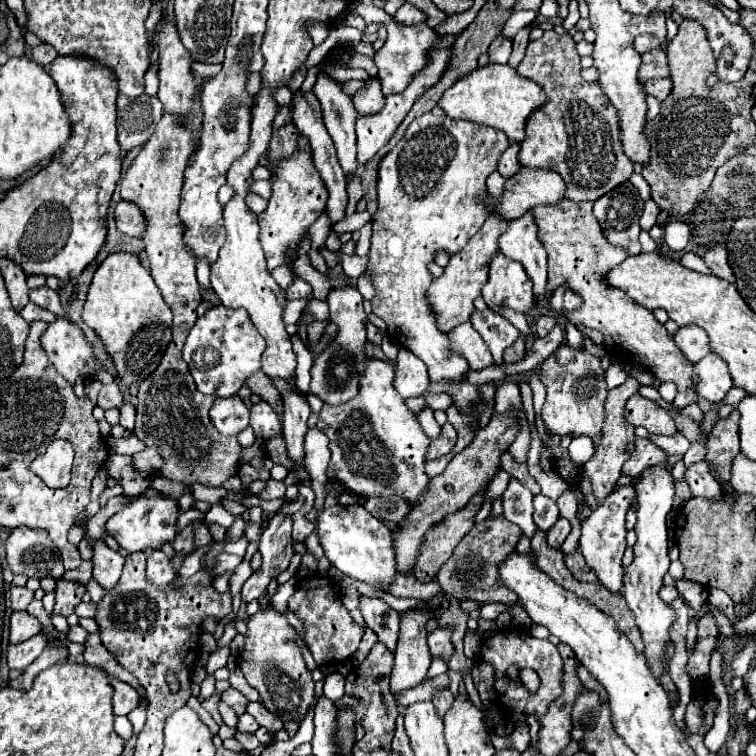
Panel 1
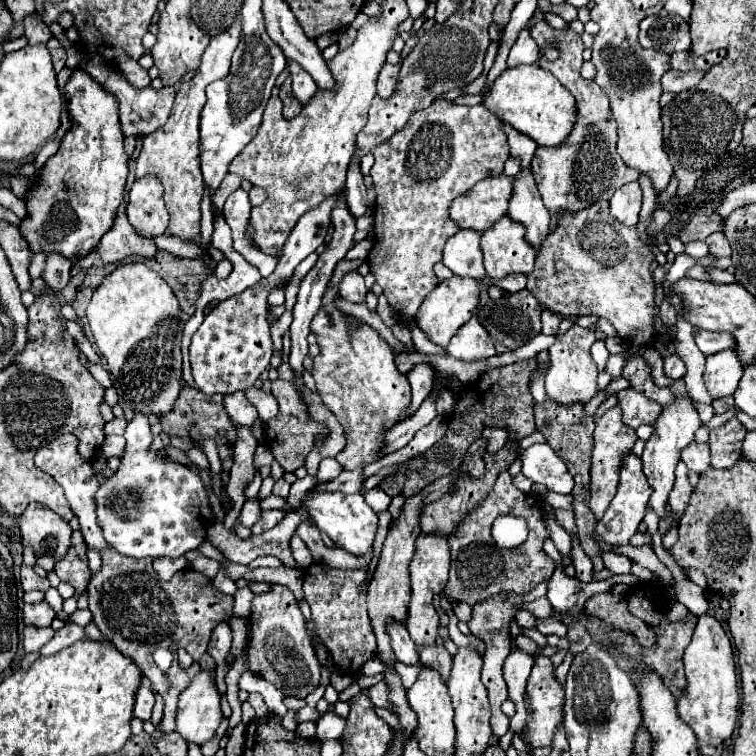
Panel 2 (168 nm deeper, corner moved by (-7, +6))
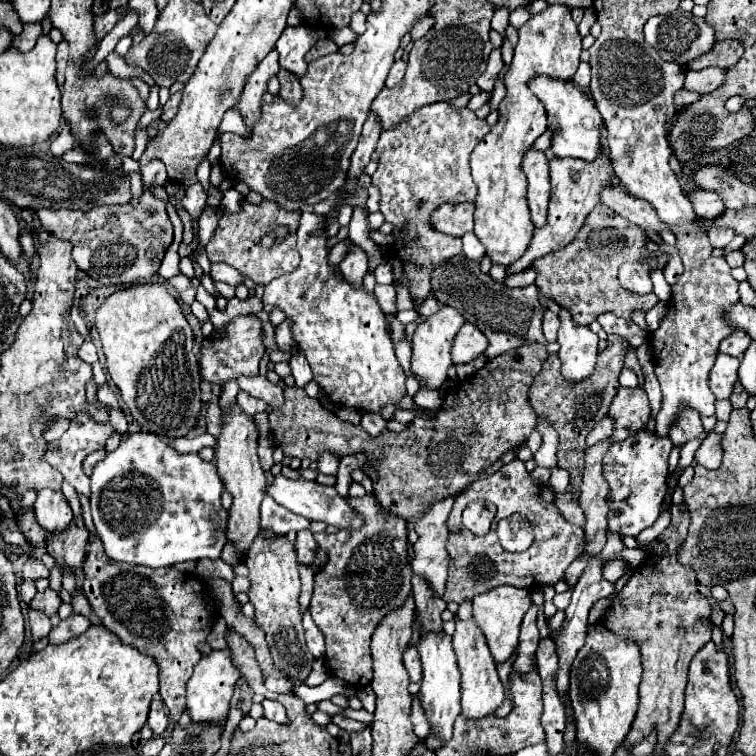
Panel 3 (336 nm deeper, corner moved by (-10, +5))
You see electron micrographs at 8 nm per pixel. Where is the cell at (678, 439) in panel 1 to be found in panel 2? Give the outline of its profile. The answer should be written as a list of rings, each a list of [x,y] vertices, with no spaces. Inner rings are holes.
[[[737,407],[727,411],[724,414],[715,415],[708,423],[705,423],[705,426],[707,426],[710,430],[718,428],[724,425],[731,418],[733,418],[736,415],[736,412],[737,412]]]

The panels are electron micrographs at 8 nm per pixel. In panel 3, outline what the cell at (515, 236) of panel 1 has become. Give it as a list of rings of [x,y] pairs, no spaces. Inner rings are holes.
[[[533,148],[527,150],[521,164],[527,176],[527,200],[531,208],[531,220],[535,228],[543,228],[547,224],[547,204],[549,204],[549,172],[547,172],[547,158],[543,152]]]

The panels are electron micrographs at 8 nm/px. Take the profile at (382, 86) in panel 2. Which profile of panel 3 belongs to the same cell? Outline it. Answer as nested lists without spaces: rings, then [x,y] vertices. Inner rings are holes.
[[[397,60],[397,62],[391,66],[391,70],[389,70],[389,76],[387,76],[387,80],[385,80],[385,86],[387,86],[387,88],[395,88],[395,86],[401,82],[401,78],[403,78],[405,68],[407,68],[407,64],[405,64],[403,60]]]

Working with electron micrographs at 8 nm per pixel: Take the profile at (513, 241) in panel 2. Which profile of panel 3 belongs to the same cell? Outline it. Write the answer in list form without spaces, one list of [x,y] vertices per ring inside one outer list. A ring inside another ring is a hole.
[[[549,6],[531,16],[519,28],[519,42],[515,46],[513,62],[505,74],[507,96],[499,104],[499,122],[471,152],[471,174],[477,184],[475,236],[483,242],[491,264],[511,266],[529,248],[535,226],[531,224],[527,206],[527,178],[521,172],[521,160],[535,138],[547,130],[547,116],[543,104],[529,92],[527,82],[537,74],[547,74],[559,80],[573,78],[579,66],[581,36],[565,6]]]

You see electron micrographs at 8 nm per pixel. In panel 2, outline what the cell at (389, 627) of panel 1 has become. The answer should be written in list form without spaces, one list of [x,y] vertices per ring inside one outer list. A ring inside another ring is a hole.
[[[390,621],[388,623],[388,635],[392,639],[392,649],[396,653],[396,659],[404,665],[418,665],[420,655],[418,655],[418,649],[412,647],[412,639],[410,639],[406,627],[402,623]]]

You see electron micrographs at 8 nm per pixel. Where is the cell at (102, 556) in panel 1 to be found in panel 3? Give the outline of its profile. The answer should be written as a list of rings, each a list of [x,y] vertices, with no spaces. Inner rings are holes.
[[[79,412],[79,416],[75,416],[69,424],[69,430],[47,444],[47,452],[45,452],[45,462],[49,462],[53,468],[57,468],[63,478],[77,490],[77,494],[83,494],[83,496],[91,496],[91,488],[89,488],[89,476],[83,472],[83,460],[95,452],[95,450],[101,450],[105,448],[105,442],[107,438],[111,436],[111,426],[109,424],[95,424],[85,412]]]

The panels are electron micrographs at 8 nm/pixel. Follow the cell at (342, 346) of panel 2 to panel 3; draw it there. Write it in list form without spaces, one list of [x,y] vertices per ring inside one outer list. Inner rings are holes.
[[[301,212],[299,228],[297,228],[297,242],[299,242],[299,254],[301,264],[291,274],[283,274],[275,280],[271,280],[265,286],[263,300],[269,304],[275,304],[281,308],[293,322],[293,338],[297,340],[299,348],[305,350],[307,362],[313,370],[313,380],[325,390],[325,394],[341,406],[357,408],[361,412],[381,414],[381,410],[389,404],[399,404],[405,396],[405,372],[399,366],[395,358],[395,350],[391,344],[391,338],[387,334],[385,314],[379,308],[373,294],[367,294],[363,288],[355,290],[345,280],[339,280],[333,274],[333,268],[327,264],[327,252],[329,246],[325,230],[323,230],[323,218],[311,212]]]

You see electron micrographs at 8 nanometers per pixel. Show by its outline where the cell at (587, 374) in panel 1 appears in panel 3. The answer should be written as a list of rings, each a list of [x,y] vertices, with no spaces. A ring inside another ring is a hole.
[[[563,308],[559,312],[561,328],[557,332],[561,374],[567,382],[581,382],[593,374],[597,362],[597,334],[587,326],[579,326],[571,320],[571,314]]]

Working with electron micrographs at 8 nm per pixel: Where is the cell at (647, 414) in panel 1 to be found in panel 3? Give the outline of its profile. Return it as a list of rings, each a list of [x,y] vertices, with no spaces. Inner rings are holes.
[[[619,388],[611,402],[609,416],[615,418],[613,438],[625,440],[643,430],[651,416],[651,406],[643,388]]]

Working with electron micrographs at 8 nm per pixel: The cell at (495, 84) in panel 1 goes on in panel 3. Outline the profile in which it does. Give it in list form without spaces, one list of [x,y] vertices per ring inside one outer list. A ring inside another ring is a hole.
[[[545,74],[531,78],[529,80],[529,90],[545,106],[547,128],[553,130],[551,150],[555,152],[555,156],[595,160],[595,156],[599,154],[599,124],[601,124],[601,116],[595,108],[595,102],[589,96],[583,96],[583,92],[579,92],[569,82],[563,82],[563,80],[545,76]]]

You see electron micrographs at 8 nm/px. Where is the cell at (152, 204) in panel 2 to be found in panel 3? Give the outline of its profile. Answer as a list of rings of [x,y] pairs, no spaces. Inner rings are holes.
[[[151,160],[147,166],[141,166],[141,180],[143,180],[143,188],[159,188],[167,184],[167,172],[165,172],[165,164],[159,160]]]

